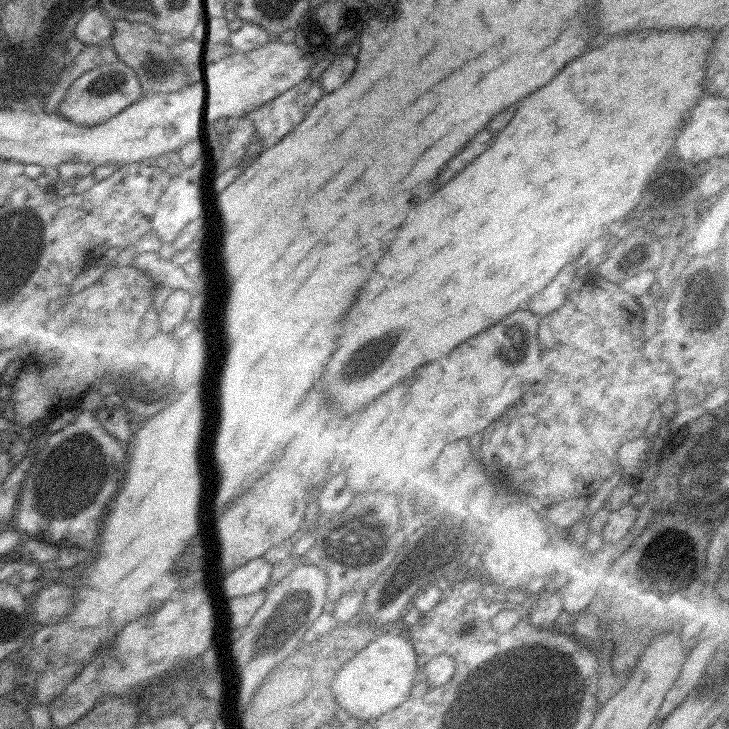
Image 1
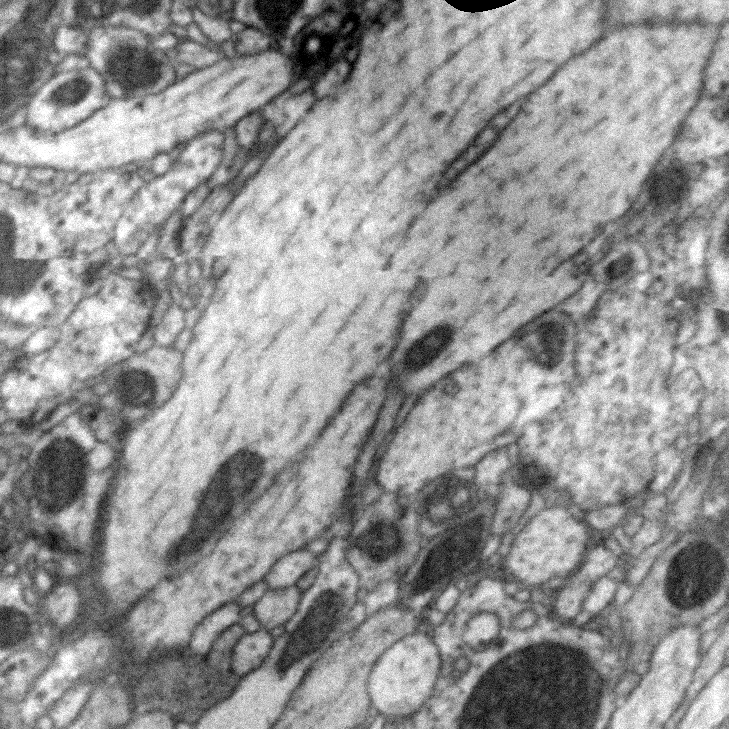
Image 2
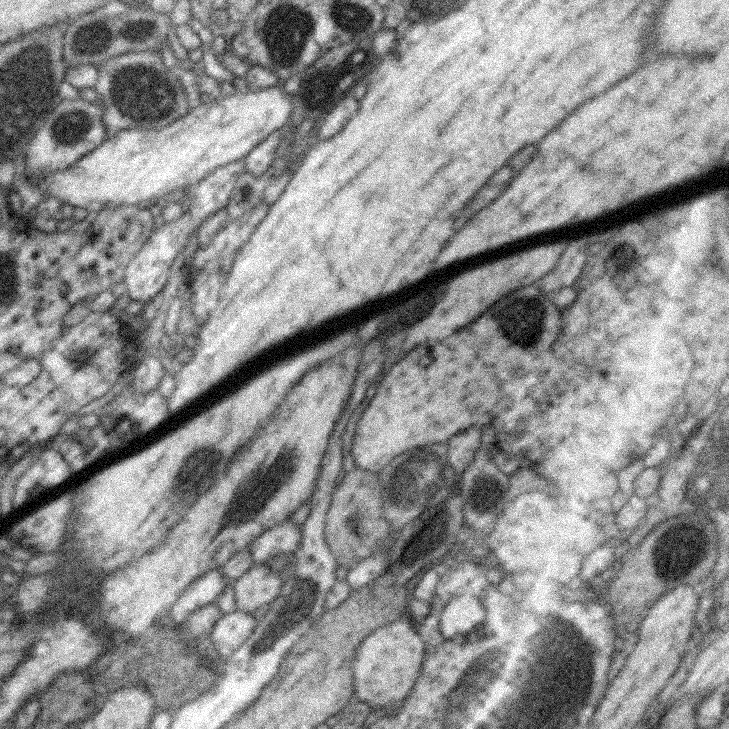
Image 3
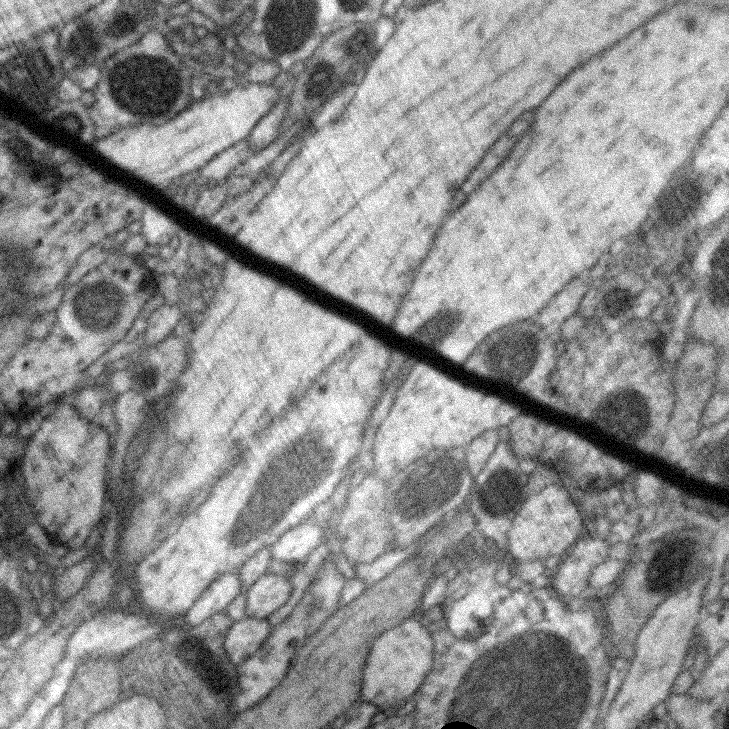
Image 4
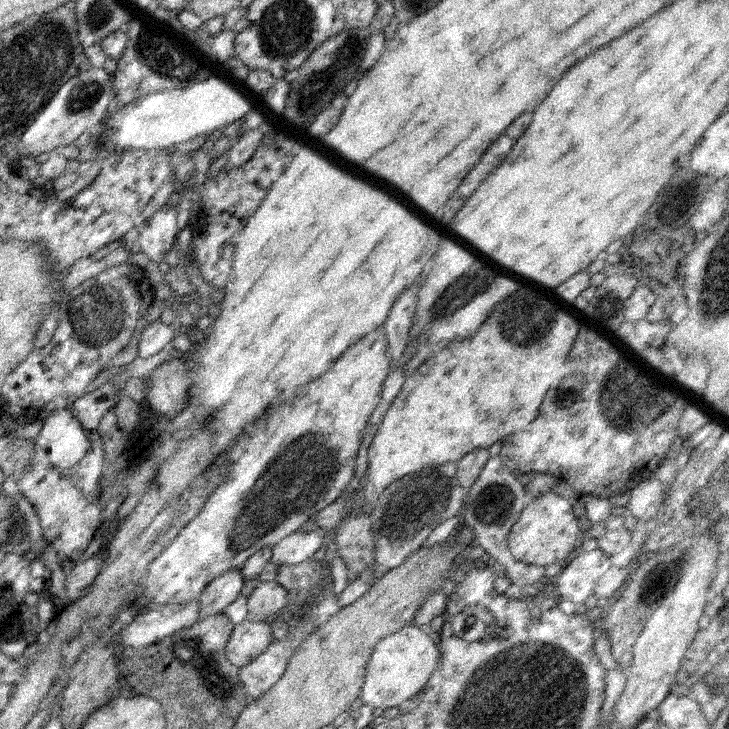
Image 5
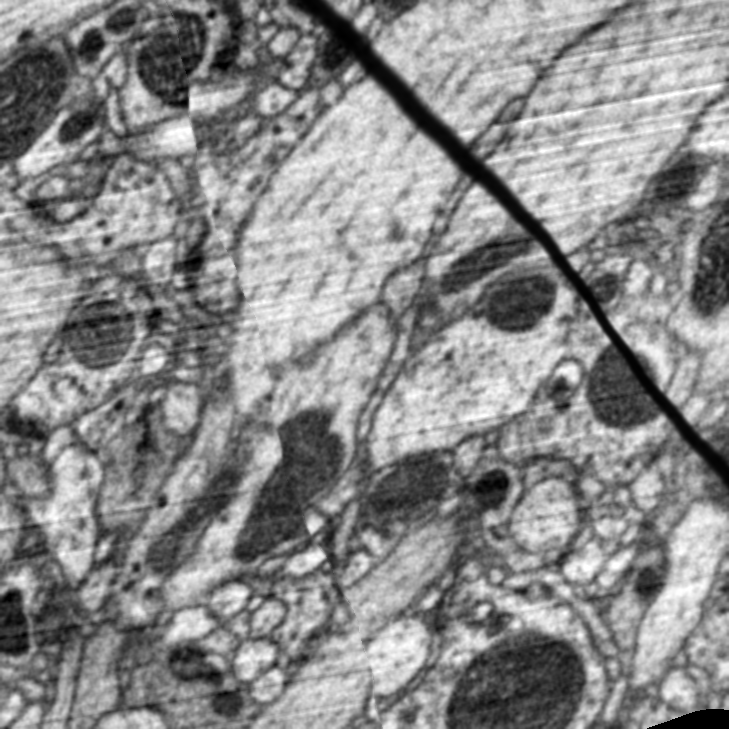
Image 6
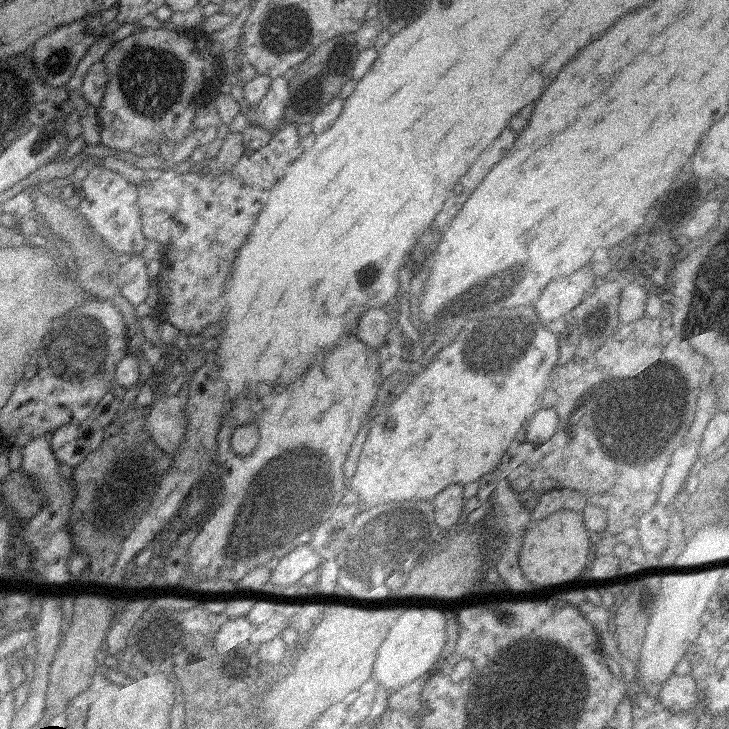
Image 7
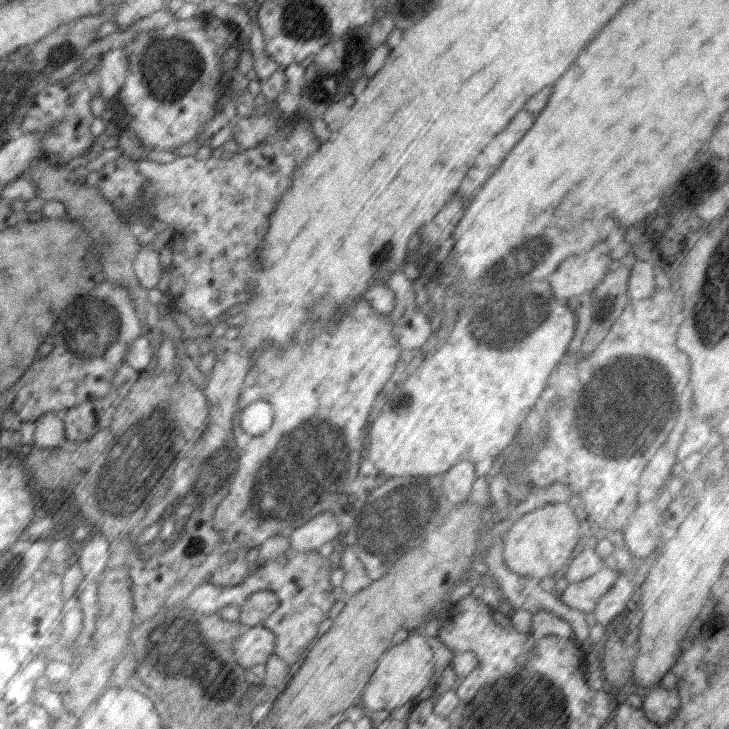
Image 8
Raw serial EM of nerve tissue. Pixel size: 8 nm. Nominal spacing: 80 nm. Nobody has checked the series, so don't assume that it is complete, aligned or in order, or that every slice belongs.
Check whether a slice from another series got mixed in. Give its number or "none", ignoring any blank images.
none

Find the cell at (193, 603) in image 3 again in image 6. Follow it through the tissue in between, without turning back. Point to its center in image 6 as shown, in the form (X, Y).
(229, 601)

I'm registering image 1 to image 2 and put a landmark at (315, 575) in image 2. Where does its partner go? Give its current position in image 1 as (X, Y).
(281, 578)

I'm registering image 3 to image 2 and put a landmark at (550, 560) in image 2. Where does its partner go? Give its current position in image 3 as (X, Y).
(533, 548)

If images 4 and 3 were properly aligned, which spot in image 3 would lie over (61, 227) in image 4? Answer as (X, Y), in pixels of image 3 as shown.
(45, 282)

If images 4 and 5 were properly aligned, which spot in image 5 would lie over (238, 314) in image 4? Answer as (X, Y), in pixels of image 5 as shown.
(234, 325)

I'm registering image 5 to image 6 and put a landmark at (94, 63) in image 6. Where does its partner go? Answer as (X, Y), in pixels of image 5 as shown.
(94, 41)

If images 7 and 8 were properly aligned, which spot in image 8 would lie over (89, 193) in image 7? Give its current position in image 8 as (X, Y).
(103, 176)

